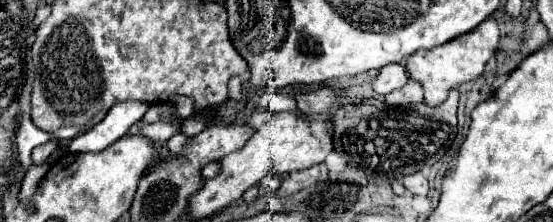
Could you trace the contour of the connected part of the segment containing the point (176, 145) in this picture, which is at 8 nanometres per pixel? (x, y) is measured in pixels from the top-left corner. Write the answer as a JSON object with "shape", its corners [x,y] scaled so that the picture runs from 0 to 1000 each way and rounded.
{"shape":[[[320,595],[320,604],[313,604],[309,622],[306,622],[306,676],[309,676],[309,694],[313,703],[320,703],[327,676],[331,676],[331,658],[335,658],[335,640],[338,640],[338,613],[331,604],[331,595]]]}

